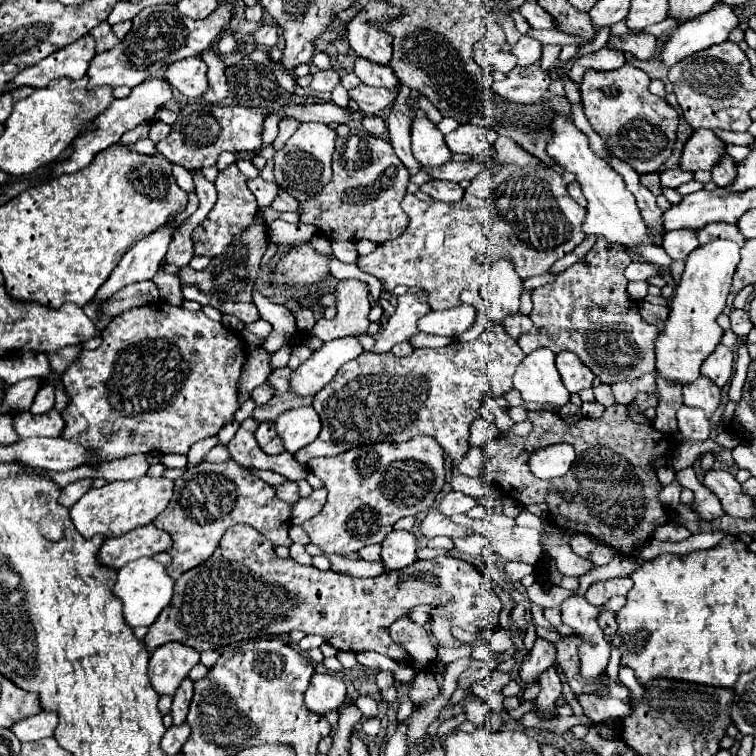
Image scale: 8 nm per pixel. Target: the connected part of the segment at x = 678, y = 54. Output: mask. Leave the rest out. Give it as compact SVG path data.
M720 5L700 17L678 25L668 41L660 49L660 61L664 67L672 67L684 57L696 51L708 49L720 41L728 39L728 33L738 25L738 17L730 5Z

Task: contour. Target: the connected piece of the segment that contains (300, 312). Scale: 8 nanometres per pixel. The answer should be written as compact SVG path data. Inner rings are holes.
M290 299L288 303L286 303L286 307L298 317L298 331L302 331L302 333L310 333L312 331L312 327L314 327L314 313L310 311L310 309L306 309L306 307L302 307L298 301L294 301L294 299Z

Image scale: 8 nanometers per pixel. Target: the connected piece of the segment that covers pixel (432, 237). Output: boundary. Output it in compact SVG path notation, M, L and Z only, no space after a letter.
M510 137L496 139L490 165L496 165L496 169L486 169L484 173L480 173L480 177L476 177L468 185L468 189L464 191L464 199L458 203L440 203L434 199L428 203L416 199L412 193L406 193L402 199L402 209L410 217L408 229L398 239L386 241L378 245L374 253L360 257L358 267L382 279L386 291L392 291L396 285L426 289L434 311L444 311L458 305L460 293L470 287L472 273L482 273L500 259L512 261L520 279L548 273L554 261L562 259L582 243L582 221L586 217L586 209L568 195L566 181L550 163L536 159L534 155L518 147Z

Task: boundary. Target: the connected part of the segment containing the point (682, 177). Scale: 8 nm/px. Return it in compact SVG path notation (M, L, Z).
M666 169L664 173L660 173L660 181L664 187L680 187L682 183L688 183L694 179L694 173L688 173L688 171L682 171L682 169Z

